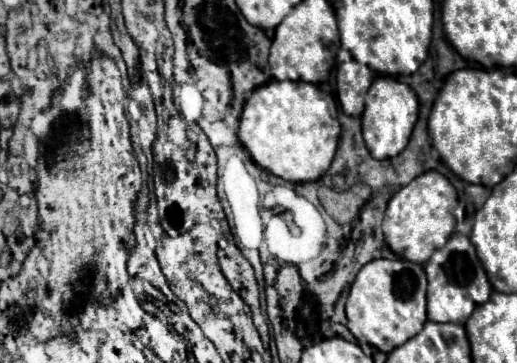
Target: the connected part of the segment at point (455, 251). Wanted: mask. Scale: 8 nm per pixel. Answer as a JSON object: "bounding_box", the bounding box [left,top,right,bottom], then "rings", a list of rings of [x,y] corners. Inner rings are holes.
{"bounding_box":[426,235,492,325],"rings":[[[452,235],[450,241],[434,251],[430,261],[426,263],[426,275],[428,275],[428,319],[430,321],[450,321],[464,325],[470,313],[476,305],[486,303],[490,299],[492,287],[488,283],[486,271],[482,269],[482,263],[476,257],[474,245],[466,235]]]}

